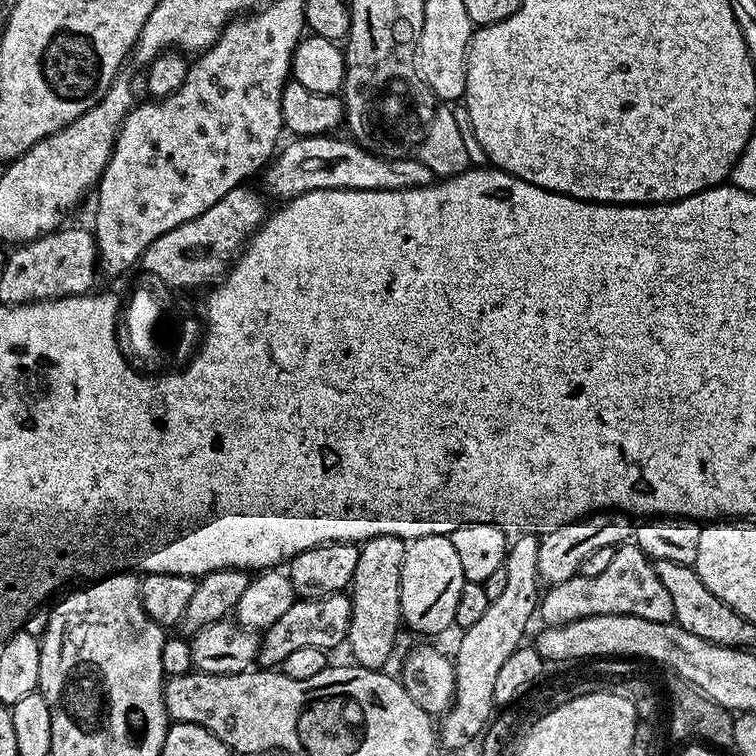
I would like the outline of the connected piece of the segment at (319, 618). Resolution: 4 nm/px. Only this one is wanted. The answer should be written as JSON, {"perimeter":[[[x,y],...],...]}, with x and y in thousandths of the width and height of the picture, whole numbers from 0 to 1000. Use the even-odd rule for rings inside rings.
{"perimeter":[[[454,782],[438,784],[433,791],[392,792],[384,807],[378,807],[378,812],[362,823],[362,828],[348,832],[341,847],[343,877],[351,885],[360,886],[381,866],[389,865],[389,860],[405,860],[405,854],[430,860],[440,860],[448,852],[451,856],[459,848],[464,816],[466,796]]]}

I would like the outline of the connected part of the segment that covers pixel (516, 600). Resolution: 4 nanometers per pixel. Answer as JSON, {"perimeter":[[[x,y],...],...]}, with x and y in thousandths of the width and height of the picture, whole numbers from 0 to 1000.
{"perimeter":[[[697,706],[684,708],[673,718],[672,733],[667,738],[672,770],[664,788],[656,795],[646,795],[643,813],[627,828],[607,837],[608,853],[601,861],[603,923],[579,958],[579,974],[586,988],[587,984],[593,989],[616,988],[624,978],[628,980],[639,970],[653,946],[651,925],[659,886],[664,886],[664,876],[669,876],[669,870],[675,870],[675,865],[689,856],[692,847],[688,845],[698,831],[698,819],[708,816],[712,810],[712,784],[717,778],[712,759],[713,721],[710,710]]]}

